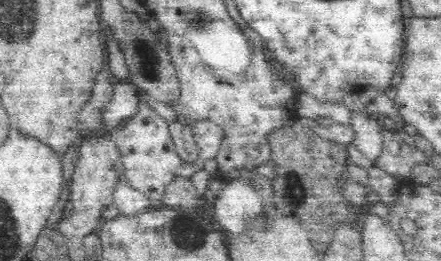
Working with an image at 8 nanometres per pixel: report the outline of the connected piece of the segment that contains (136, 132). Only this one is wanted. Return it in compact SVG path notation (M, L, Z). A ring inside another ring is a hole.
M140 98L139 110L136 115L125 118L119 124L114 139L118 141L119 155L123 159L126 181L136 190L141 191L149 199L163 199L164 188L174 177L190 175L203 169L203 163L209 158L215 158L222 149L222 142L226 136L221 125L208 120L206 137L193 137L197 144L205 143L206 149L200 149L198 159L194 163L186 163L176 152L174 142L168 131L167 122L150 105Z

